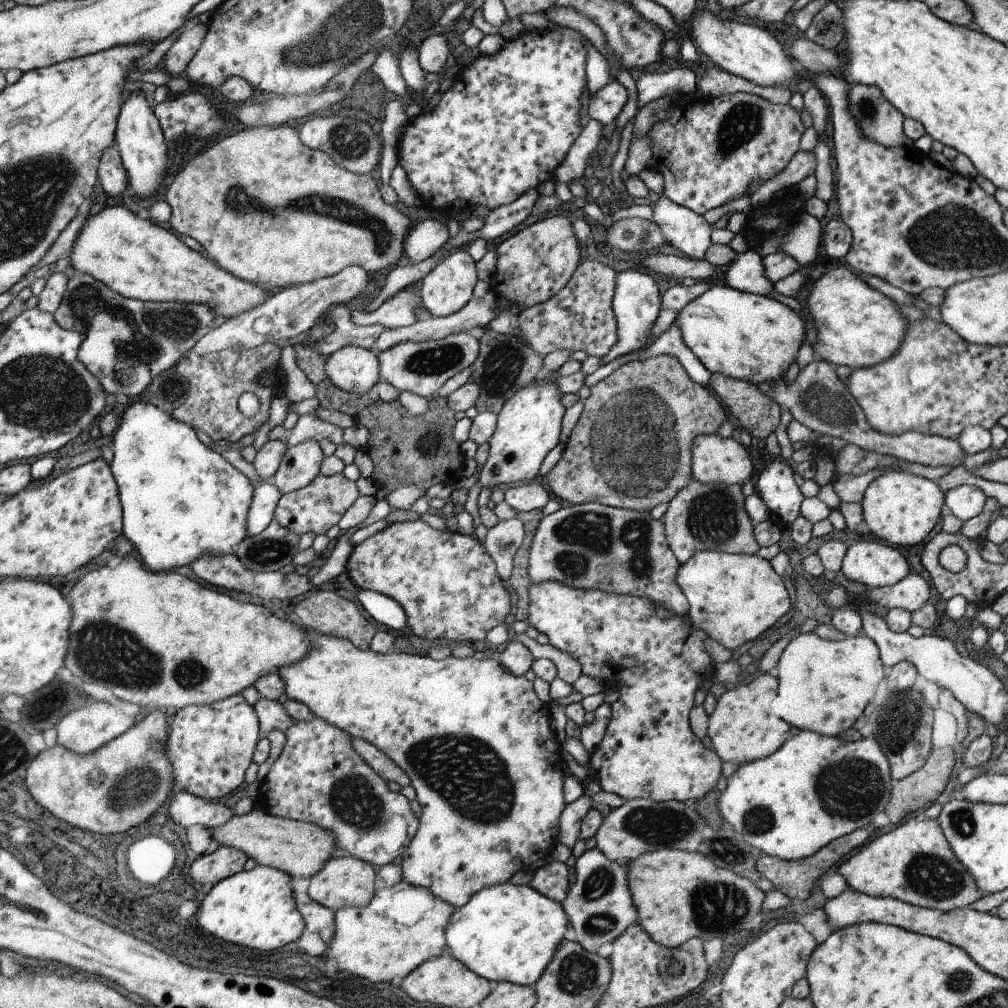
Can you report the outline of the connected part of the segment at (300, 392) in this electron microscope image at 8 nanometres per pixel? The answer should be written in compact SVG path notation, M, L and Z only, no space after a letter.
M287 345L280 351L280 364L284 372L284 392L290 404L310 399L316 394L316 386L308 380L306 374L302 372L295 362L294 348Z

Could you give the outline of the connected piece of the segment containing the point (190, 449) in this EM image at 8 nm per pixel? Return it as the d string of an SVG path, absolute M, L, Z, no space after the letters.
M133 400L122 412L119 427L113 439L110 448L113 450L114 457L111 463L113 474L116 476L117 485L120 487L121 505L124 514L124 534L128 540L131 540L140 552L146 568L154 572L171 571L178 566L193 564L202 554L230 555L235 554L236 548L247 536L247 515L251 508L255 494L255 486L250 479L240 470L236 469L230 462L227 462L222 455L213 451L202 443L195 434L195 430L187 424L176 422L168 412L163 412L158 407L149 402Z

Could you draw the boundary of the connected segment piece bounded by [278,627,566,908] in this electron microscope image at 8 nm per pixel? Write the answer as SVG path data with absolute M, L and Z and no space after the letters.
M304 627L315 646L305 659L296 665L281 669L278 674L286 681L286 697L303 702L312 710L316 717L325 719L327 723L346 731L354 738L364 739L382 751L388 758L399 766L411 780L416 791L417 800L422 806L422 816L419 819L418 834L410 842L401 860L402 881L417 887L426 887L433 891L438 898L444 899L452 906L466 905L482 889L508 883L510 876L522 868L530 868L540 860L550 858L550 850L557 846L558 822L560 814L566 806L562 784L564 772L558 764L556 750L562 750L556 734L550 730L550 716L548 710L542 706L540 698L534 694L534 688L526 677L516 676L508 672L500 663L493 659L478 660L474 657L459 659L450 655L443 660L434 660L429 656L408 653L377 653L372 649L360 650L354 643L340 637L320 635L313 629Z

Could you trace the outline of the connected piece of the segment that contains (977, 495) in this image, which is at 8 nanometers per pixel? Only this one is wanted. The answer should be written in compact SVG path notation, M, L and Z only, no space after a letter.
M961 485L945 494L945 510L962 520L970 520L984 510L985 492L975 485Z

